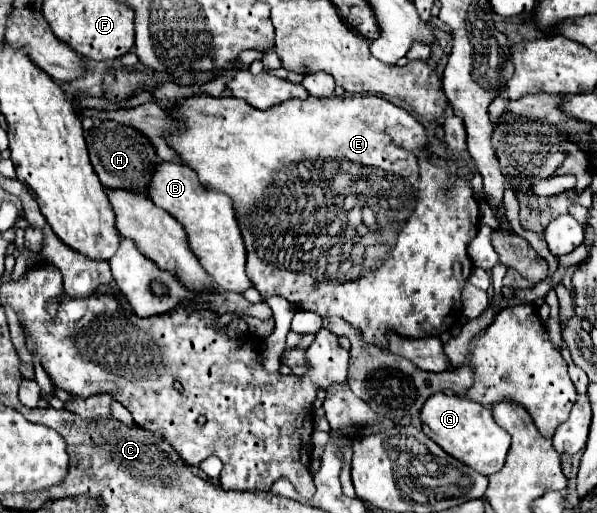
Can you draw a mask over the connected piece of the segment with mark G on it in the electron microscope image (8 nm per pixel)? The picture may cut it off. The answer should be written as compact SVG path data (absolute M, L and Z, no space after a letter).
M439 392L433 394L421 408L421 422L423 422L423 432L433 442L437 442L441 448L445 448L445 452L461 460L463 464L471 466L479 474L491 476L493 472L503 468L511 444L511 436L501 426L497 426L489 408L471 402L467 398L459 398L457 394Z

